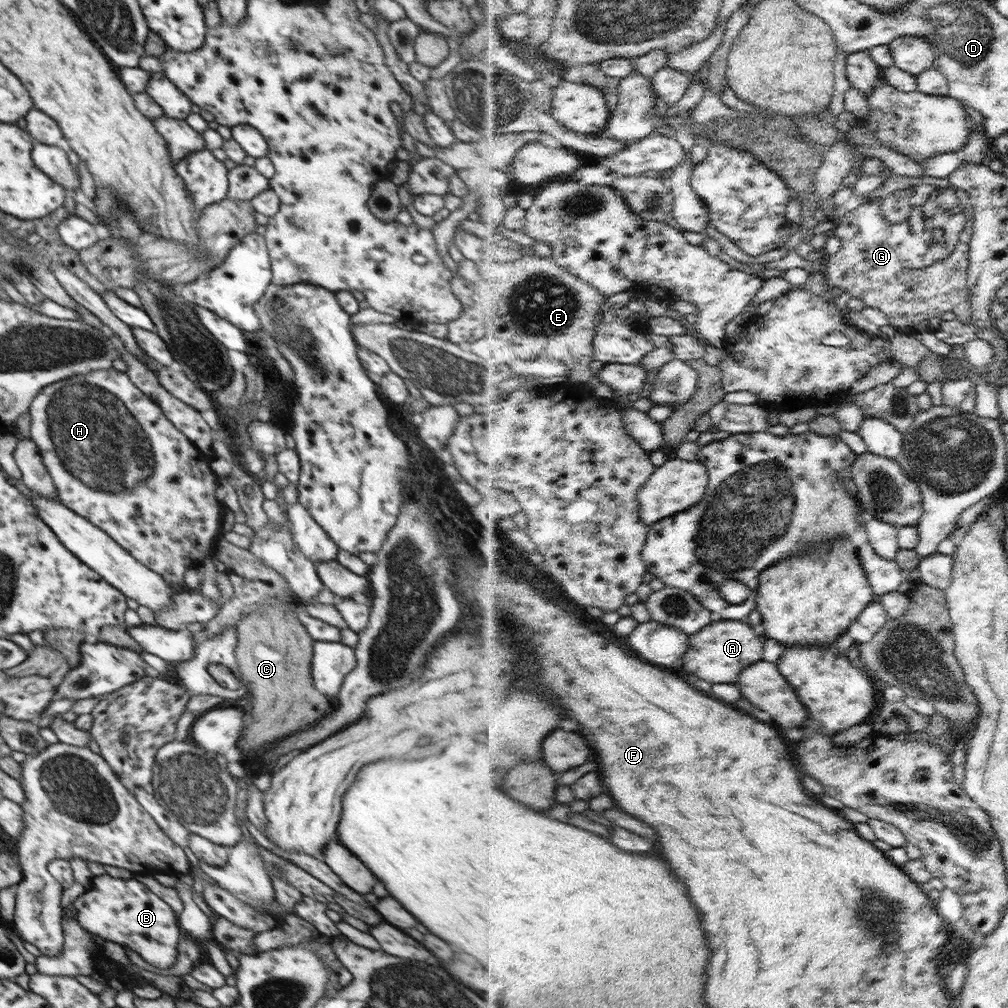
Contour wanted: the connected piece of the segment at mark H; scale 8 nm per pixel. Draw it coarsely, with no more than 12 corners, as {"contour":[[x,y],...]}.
{"contour":[[114,367],[29,406],[59,502],[177,591],[211,456]]}

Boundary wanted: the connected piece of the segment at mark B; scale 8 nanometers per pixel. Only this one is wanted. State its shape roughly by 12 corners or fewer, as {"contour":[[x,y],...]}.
{"contour":[[94,875],[73,904],[88,934],[156,968],[177,963],[178,915],[139,880]]}

